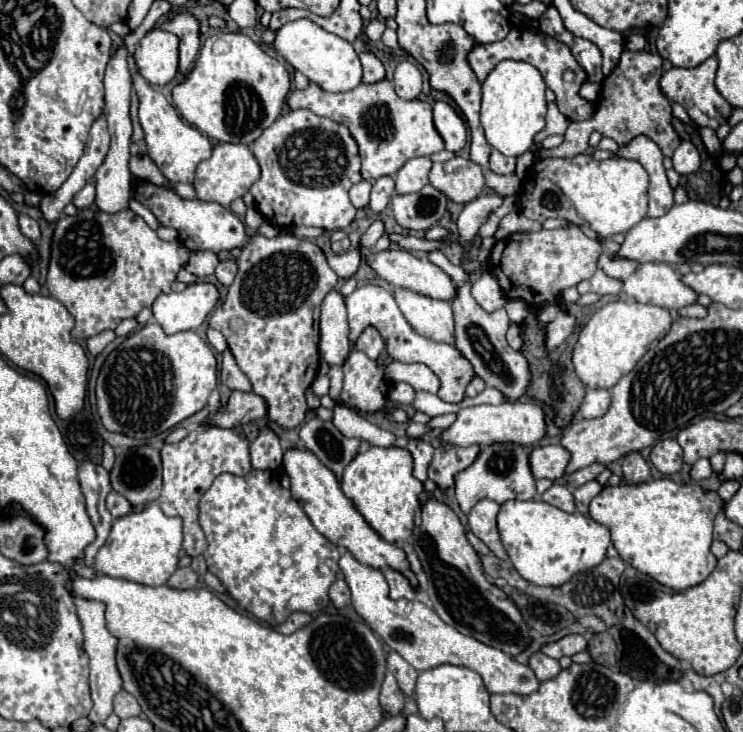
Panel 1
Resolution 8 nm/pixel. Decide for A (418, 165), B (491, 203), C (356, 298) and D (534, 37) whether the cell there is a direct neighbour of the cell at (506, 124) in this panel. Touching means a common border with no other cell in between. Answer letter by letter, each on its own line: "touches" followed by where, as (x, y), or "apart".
A: apart
B: apart
C: apart
D: touches (521, 61)

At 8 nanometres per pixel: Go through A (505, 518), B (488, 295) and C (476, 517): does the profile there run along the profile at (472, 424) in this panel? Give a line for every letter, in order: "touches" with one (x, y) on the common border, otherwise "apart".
A: apart
B: apart
C: apart

